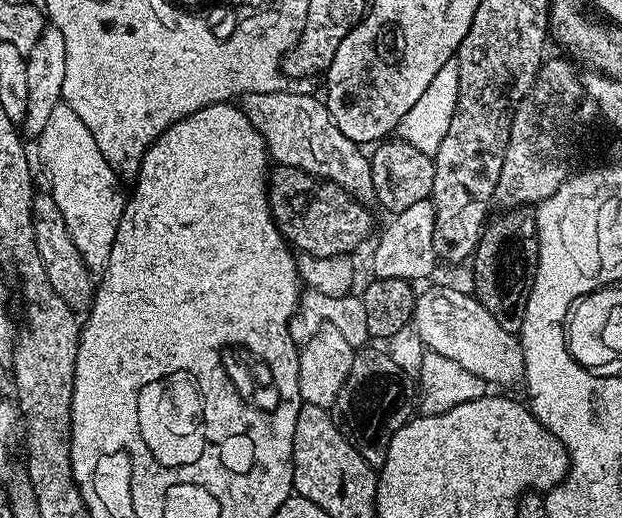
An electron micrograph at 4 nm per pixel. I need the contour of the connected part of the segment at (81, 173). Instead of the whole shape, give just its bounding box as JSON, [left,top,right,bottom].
[36,102,127,270]

